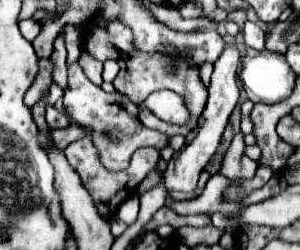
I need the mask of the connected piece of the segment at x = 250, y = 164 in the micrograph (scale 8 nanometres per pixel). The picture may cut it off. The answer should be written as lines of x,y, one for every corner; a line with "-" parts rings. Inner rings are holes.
235,134
231,144
229,144
229,150
225,152
225,158
223,158
223,166
221,166
221,174
229,180
251,180
255,170
257,170
257,162
253,162
251,158
247,158
245,154
245,140
243,140
243,134

